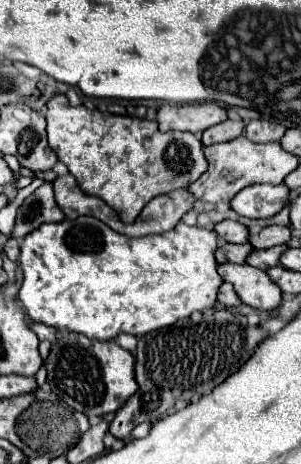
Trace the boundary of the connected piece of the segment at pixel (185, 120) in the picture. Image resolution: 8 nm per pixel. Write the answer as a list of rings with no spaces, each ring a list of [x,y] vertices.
[[[191,103],[191,105],[161,105],[157,109],[157,123],[161,131],[189,131],[193,135],[223,123],[227,111],[217,103]]]

